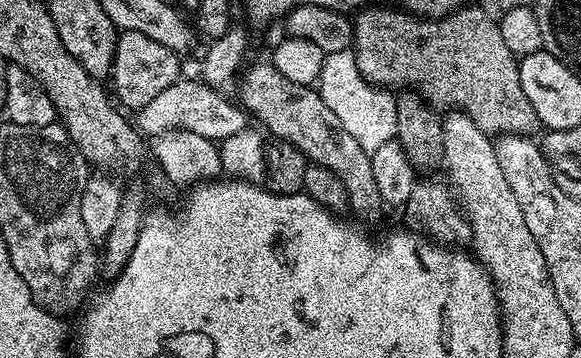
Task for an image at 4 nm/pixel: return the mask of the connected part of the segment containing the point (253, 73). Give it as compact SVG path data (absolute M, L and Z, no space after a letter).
M271 62L256 63L248 72L245 70L239 76L240 96L238 102L245 111L249 112L253 120L260 119L259 126L263 128L273 140L281 143L289 143L294 145L294 149L298 149L304 154L304 158L309 164L325 167L330 169L338 177L338 181L342 181L342 185L346 185L346 197L348 198L348 206L354 212L360 215L376 215L382 210L380 194L378 193L378 185L374 181L374 169L372 168L372 156L370 152L362 147L350 134L342 127L342 122L338 121L338 117L334 115L333 110L326 105L315 86L299 84L290 81L284 77L282 73L276 69Z

